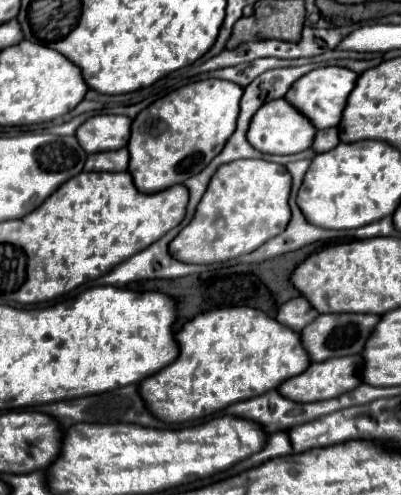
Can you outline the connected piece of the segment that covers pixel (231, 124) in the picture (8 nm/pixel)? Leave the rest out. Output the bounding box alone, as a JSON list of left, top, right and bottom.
[130,79,242,193]

